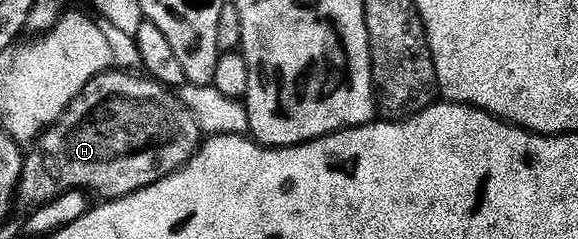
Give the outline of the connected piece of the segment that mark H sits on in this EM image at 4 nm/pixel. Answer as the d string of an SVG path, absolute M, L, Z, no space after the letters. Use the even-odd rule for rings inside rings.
M109 70L99 72L94 79L89 81L85 88L72 100L72 104L52 123L49 128L44 129L38 137L38 142L33 143L27 149L24 158L24 169L20 178L20 187L18 189L19 203L32 204L31 206L48 206L54 198L58 198L62 193L69 192L72 188L79 188L82 192L100 195L101 201L117 200L126 194L134 194L162 178L166 178L172 172L177 172L191 156L193 156L201 146L202 133L195 121L195 111L188 108L179 100L177 93L164 84L159 84L157 80L152 79L147 74L137 74L135 71Z

